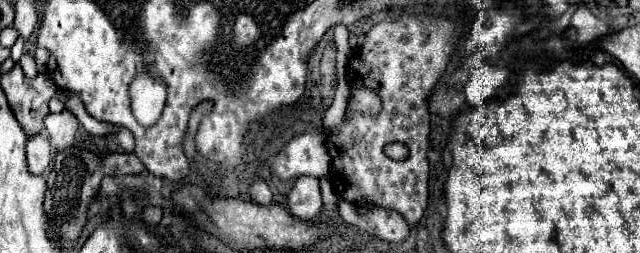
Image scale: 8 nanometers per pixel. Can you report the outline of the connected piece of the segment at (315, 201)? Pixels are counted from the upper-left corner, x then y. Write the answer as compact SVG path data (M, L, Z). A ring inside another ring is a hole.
M301 176L297 178L293 190L289 192L289 212L295 218L309 220L323 208L323 198L319 190L319 178Z

